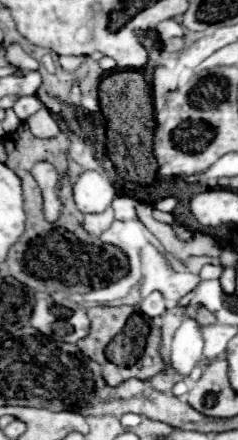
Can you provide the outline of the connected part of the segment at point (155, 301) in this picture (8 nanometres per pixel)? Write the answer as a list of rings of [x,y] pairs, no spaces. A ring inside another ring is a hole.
[[[151,293],[149,297],[145,297],[143,301],[141,301],[141,313],[145,315],[145,317],[149,317],[149,319],[155,319],[155,317],[159,317],[159,315],[163,315],[165,313],[165,299],[161,297],[161,293]]]

